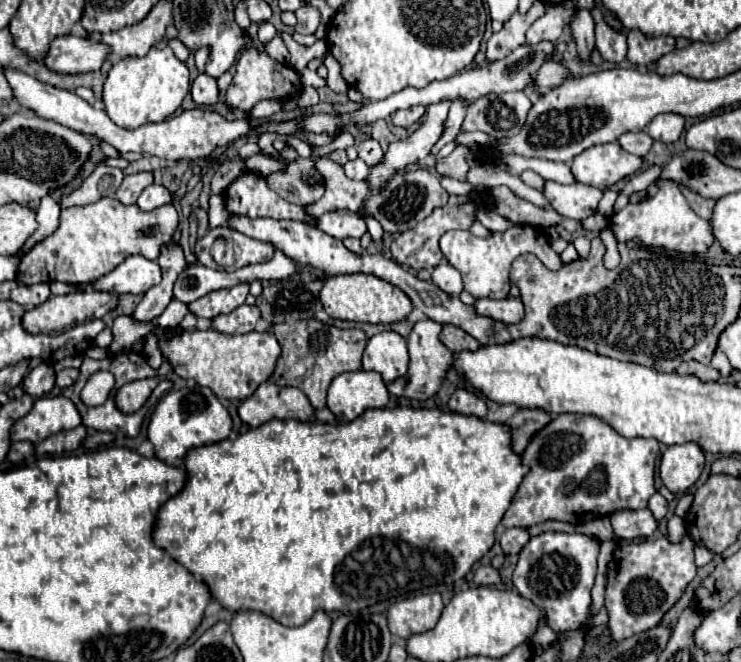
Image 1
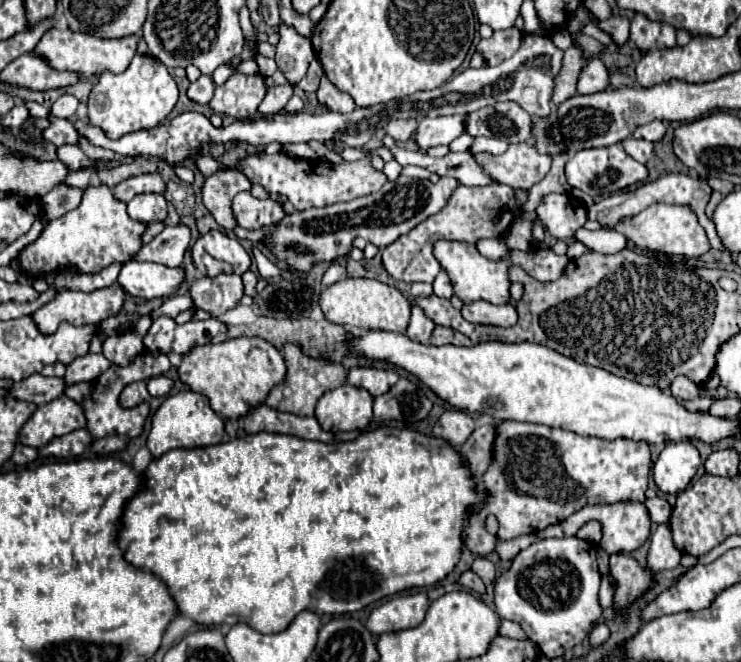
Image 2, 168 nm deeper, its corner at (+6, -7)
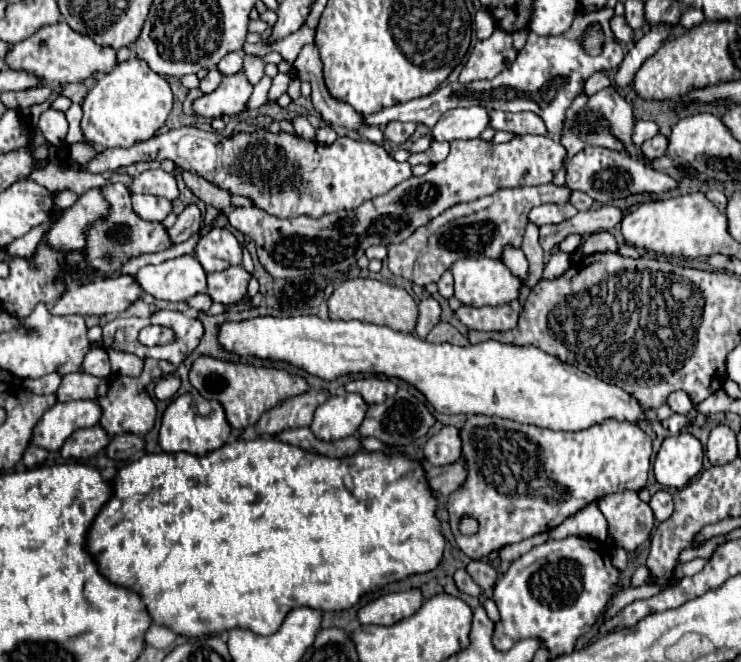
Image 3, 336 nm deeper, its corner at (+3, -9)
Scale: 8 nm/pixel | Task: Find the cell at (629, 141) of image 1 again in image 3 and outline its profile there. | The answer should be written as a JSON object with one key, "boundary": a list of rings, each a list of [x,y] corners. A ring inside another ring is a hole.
{"boundary":[[[658,134],[658,136],[654,136],[642,144],[642,154],[652,160],[652,158],[666,154],[666,148],[668,148],[668,140],[662,134]]]}

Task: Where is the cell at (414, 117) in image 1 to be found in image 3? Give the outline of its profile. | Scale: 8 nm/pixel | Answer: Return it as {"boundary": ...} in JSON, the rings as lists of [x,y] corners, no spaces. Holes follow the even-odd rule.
{"boundary":[[[390,122],[384,130],[384,136],[394,144],[404,144],[416,130],[414,122]]]}

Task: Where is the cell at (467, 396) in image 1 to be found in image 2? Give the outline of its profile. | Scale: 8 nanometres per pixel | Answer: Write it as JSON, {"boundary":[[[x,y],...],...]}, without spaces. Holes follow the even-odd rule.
{"boundary":[[[447,410],[439,418],[439,426],[433,426],[433,436],[443,438],[451,444],[451,448],[459,448],[475,430],[475,422],[467,412]]]}

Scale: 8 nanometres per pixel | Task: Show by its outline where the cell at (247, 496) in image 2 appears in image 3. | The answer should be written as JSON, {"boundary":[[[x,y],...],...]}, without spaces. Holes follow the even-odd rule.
{"boundary":[[[260,436],[256,440],[236,440],[204,456],[194,456],[188,452],[144,454],[140,460],[130,462],[118,472],[114,480],[114,496],[100,510],[92,530],[88,532],[88,552],[94,552],[100,572],[110,582],[134,590],[142,596],[154,624],[164,624],[176,634],[192,638],[220,634],[224,630],[232,630],[234,626],[248,628],[260,636],[270,636],[282,626],[282,620],[290,608],[308,606],[328,612],[348,610],[358,604],[358,598],[364,594],[382,590],[386,584],[404,580],[414,574],[426,574],[442,562],[446,540],[436,516],[438,500],[434,500],[434,496],[422,488],[422,472],[424,466],[420,462],[414,462],[402,454],[356,452],[346,458],[328,458],[268,436]]]}

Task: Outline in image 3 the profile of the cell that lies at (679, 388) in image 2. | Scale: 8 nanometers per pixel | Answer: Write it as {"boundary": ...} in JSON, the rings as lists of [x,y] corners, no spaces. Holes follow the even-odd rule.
{"boundary":[[[684,390],[672,392],[672,394],[668,396],[668,404],[670,404],[670,408],[672,408],[674,412],[678,412],[678,414],[688,414],[688,412],[694,408],[690,396],[688,396]]]}

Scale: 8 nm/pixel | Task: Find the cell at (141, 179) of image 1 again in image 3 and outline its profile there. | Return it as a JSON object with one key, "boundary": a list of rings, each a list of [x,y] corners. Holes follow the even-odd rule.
{"boundary":[[[146,170],[140,176],[132,180],[128,186],[130,194],[152,194],[152,196],[164,196],[168,200],[178,198],[178,186],[174,174],[168,174],[164,170]]]}

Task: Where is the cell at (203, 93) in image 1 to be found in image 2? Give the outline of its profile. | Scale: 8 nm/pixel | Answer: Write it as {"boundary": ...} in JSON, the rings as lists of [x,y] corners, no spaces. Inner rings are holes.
{"boundary":[[[201,76],[197,82],[193,82],[189,86],[189,98],[199,102],[199,104],[209,104],[211,100],[211,94],[215,90],[215,84],[213,84],[213,78],[211,76]]]}

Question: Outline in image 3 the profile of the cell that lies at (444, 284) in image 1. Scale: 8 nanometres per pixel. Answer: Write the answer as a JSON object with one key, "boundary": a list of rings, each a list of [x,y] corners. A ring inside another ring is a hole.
{"boundary":[[[444,272],[442,278],[438,280],[438,292],[444,298],[450,298],[454,294],[454,282],[452,282],[452,274],[450,272]]]}

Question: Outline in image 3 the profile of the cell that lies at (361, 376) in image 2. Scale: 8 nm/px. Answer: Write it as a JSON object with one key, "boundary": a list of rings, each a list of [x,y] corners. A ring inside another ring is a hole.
{"boundary":[[[367,376],[346,382],[346,390],[360,394],[366,400],[366,404],[380,404],[394,396],[398,387],[391,379]]]}

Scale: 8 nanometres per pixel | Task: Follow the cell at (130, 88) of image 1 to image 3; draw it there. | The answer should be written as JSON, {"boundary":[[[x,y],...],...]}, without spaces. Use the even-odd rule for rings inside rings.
{"boundary":[[[130,58],[108,72],[84,98],[82,132],[88,142],[102,148],[128,148],[152,138],[166,122],[174,104],[170,84],[164,76],[150,70],[144,60]]]}

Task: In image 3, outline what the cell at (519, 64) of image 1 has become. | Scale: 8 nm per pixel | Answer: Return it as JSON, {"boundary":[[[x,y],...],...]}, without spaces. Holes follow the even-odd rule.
{"boundary":[[[604,8],[600,12],[592,12],[592,14],[580,12],[580,14],[576,14],[572,28],[564,36],[538,36],[538,34],[530,32],[528,42],[518,52],[518,58],[514,60],[514,64],[510,68],[502,70],[492,80],[476,80],[470,84],[462,84],[462,82],[442,84],[430,96],[394,104],[390,108],[382,108],[380,112],[364,116],[364,124],[366,126],[384,124],[386,126],[392,120],[400,120],[400,122],[426,124],[428,128],[432,128],[438,122],[438,118],[450,108],[482,106],[486,110],[504,110],[504,112],[528,110],[528,112],[538,114],[544,120],[548,134],[560,132],[564,128],[564,120],[566,120],[564,112],[570,106],[570,102],[582,92],[586,78],[598,70],[602,70],[602,72],[612,70],[616,66],[620,66],[620,62],[622,62],[622,46],[614,40],[612,30],[610,30],[612,16],[614,16],[614,10],[608,10],[608,8]],[[594,24],[600,24],[600,28],[604,32],[604,46],[598,56],[590,56],[582,46],[584,32]]]}

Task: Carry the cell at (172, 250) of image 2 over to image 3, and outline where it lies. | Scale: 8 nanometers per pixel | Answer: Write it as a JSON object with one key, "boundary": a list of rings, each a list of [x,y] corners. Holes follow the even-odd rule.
{"boundary":[[[190,204],[184,208],[184,212],[178,216],[176,224],[168,230],[168,236],[172,240],[172,244],[182,244],[186,242],[190,236],[194,236],[200,230],[200,210],[198,206]]]}

